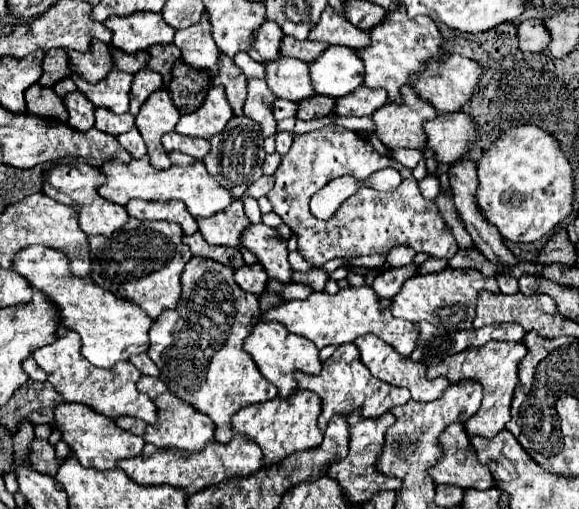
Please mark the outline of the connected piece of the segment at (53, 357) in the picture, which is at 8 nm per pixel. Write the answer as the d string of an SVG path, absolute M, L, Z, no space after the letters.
M63 328L57 330L55 342L39 348L33 358L47 372L47 380L65 398L65 402L81 402L85 406L93 406L93 410L113 420L119 416L135 416L145 420L147 424L155 424L157 408L147 394L141 394L135 388L141 374L135 366L131 366L131 362L117 362L111 370L95 368L81 356L79 336Z

